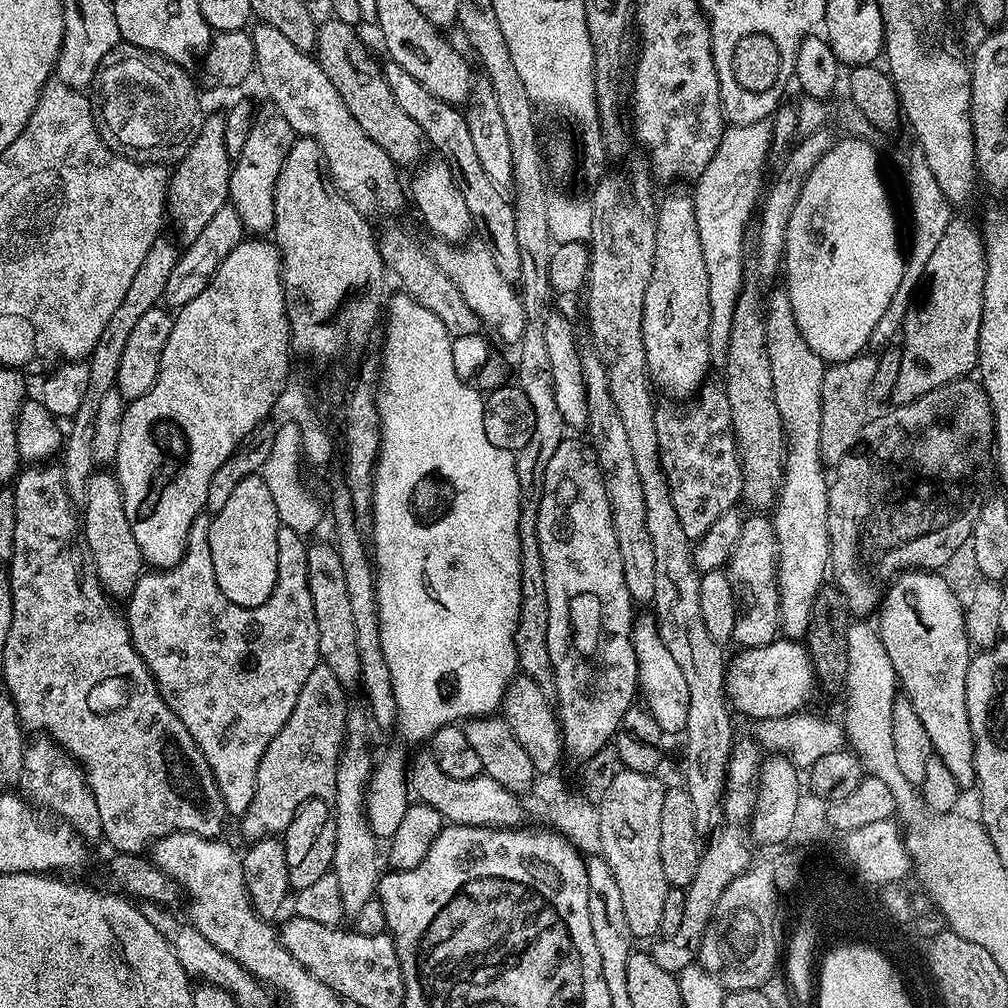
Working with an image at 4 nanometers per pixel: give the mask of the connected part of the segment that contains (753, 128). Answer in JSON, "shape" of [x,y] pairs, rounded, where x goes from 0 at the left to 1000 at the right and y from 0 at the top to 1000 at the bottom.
{"shape":[[[754,120],[741,124],[725,124],[718,130],[713,139],[712,149],[708,157],[700,165],[697,173],[692,175],[687,190],[689,204],[689,220],[692,224],[693,239],[696,242],[697,259],[700,262],[701,284],[704,286],[704,335],[702,346],[705,354],[710,357],[717,356],[722,346],[725,316],[728,315],[728,304],[731,303],[732,292],[739,281],[738,275],[738,236],[740,226],[749,208],[753,203],[758,182],[758,167],[764,151],[764,145],[768,143],[766,126],[763,120]]]}

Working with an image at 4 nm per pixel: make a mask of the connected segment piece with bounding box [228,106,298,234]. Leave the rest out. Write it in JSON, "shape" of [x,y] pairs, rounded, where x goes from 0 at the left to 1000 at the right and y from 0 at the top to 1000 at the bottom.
{"shape":[[[269,105],[253,112],[248,129],[248,137],[244,137],[244,145],[240,145],[240,153],[233,156],[228,173],[228,188],[226,197],[236,208],[236,216],[240,216],[243,227],[250,232],[266,232],[273,227],[272,220],[272,188],[276,181],[276,173],[280,169],[280,161],[284,153],[288,153],[288,145],[295,138],[288,121],[280,117],[277,109]]]}

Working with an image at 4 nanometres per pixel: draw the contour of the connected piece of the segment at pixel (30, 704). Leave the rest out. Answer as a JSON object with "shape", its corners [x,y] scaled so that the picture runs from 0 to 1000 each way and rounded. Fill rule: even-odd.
{"shape":[[[48,458],[43,462],[25,463],[15,473],[14,483],[11,485],[16,499],[12,555],[7,564],[8,573],[12,577],[12,616],[10,629],[6,629],[6,645],[2,648],[4,679],[8,682],[5,683],[7,689],[12,691],[21,719],[29,727],[43,728],[49,734],[55,734],[79,759],[79,763],[83,765],[83,771],[87,773],[89,784],[93,788],[93,796],[97,796],[97,812],[101,812],[102,832],[104,834],[107,832],[115,840],[116,846],[142,846],[148,839],[171,825],[191,825],[197,829],[217,830],[221,826],[218,824],[222,821],[222,813],[224,814],[224,803],[218,781],[212,776],[212,768],[204,752],[200,752],[192,732],[188,732],[188,724],[185,724],[177,708],[173,708],[173,704],[165,700],[155,680],[155,674],[149,669],[145,657],[141,657],[137,645],[131,639],[126,614],[122,610],[115,611],[114,605],[111,604],[112,596],[103,586],[98,573],[95,572],[95,564],[91,563],[84,545],[81,535],[81,516],[77,511],[76,501],[71,491],[63,484],[63,465],[57,461],[55,464],[54,461],[55,459]]]}

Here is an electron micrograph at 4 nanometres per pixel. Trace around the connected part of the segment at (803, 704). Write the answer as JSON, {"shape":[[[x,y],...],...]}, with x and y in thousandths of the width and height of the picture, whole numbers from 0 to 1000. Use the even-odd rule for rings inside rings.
{"shape":[[[771,633],[760,641],[751,643],[739,643],[731,646],[731,651],[725,652],[718,669],[718,686],[725,701],[731,707],[743,710],[743,715],[749,716],[760,712],[776,712],[780,709],[797,707],[803,700],[802,693],[806,686],[812,683],[809,665],[806,663],[806,653],[802,650],[802,644],[793,634]]]}

